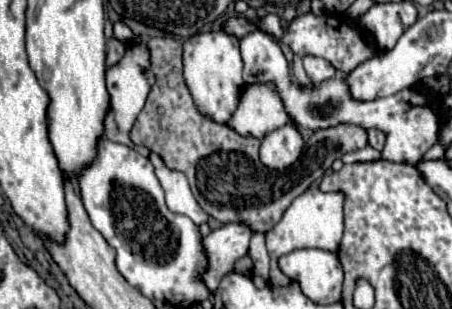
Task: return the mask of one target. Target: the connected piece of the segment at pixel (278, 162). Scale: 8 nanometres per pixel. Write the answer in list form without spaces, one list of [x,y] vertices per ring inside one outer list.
[[[288,123],[272,133],[268,133],[262,139],[260,145],[260,161],[268,167],[268,169],[286,169],[290,167],[302,153],[302,137],[296,129],[296,125]]]

